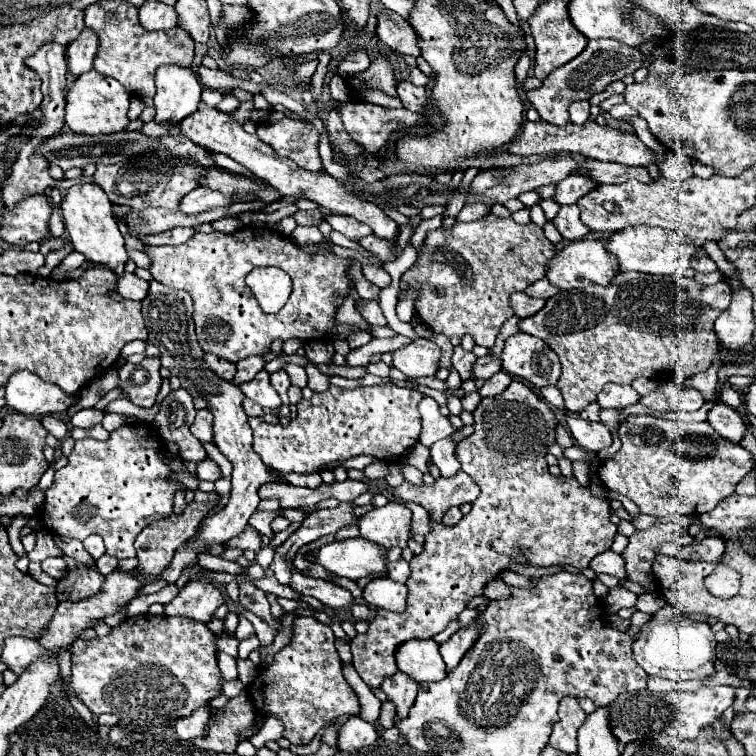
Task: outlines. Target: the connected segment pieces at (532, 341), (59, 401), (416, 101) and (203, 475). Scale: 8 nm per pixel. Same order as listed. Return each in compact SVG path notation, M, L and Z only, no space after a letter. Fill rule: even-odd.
M517 332L505 340L501 362L503 370L537 388L557 384L561 374L557 354L541 338L533 338L525 332Z
M17 370L9 384L5 386L7 406L25 416L45 416L53 412L63 412L71 406L71 394L61 392L55 384L43 382L29 370Z
M407 80L397 82L397 98L403 102L403 106L411 112L421 112L425 104L425 88L415 86Z
M210 458L197 462L196 474L199 479L211 482L215 482L223 476L218 465Z

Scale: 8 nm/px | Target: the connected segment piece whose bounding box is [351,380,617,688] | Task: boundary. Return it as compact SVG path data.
M513 380L499 396L481 398L473 418L475 432L457 444L455 456L461 462L463 472L467 472L479 484L479 498L473 502L471 512L455 526L445 526L433 518L429 520L431 532L425 536L425 550L419 556L413 556L409 562L411 576L405 582L409 588L407 610L392 613L377 609L373 620L369 622L369 630L365 634L357 634L351 640L353 666L371 688L379 688L385 676L393 676L397 672L395 652L403 642L413 638L433 638L439 634L475 596L483 596L483 588L507 572L509 564L517 564L513 560L515 556L525 558L523 566L547 568L553 564L569 564L587 568L597 554L611 548L617 534L617 526L609 522L607 500L593 496L589 488L583 488L581 492L581 486L575 478L555 478L549 474L545 454L549 452L549 446L555 444L555 428L559 422L549 404L531 388L527 388L521 380Z

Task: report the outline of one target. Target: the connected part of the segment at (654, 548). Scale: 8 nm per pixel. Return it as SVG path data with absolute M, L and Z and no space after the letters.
M673 522L667 524L655 524L647 530L637 530L633 536L629 536L629 544L625 552L621 554L625 560L627 580L637 582L647 592L657 590L657 578L653 574L653 562L659 554L659 546L663 542L677 542L677 544L691 544L693 538L689 532Z

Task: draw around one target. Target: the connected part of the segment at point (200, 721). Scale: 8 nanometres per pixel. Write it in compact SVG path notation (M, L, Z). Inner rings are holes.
M201 708L201 712L193 712L193 716L189 718L181 718L173 724L173 730L177 732L177 736L181 740L191 740L191 738L199 738L203 736L205 724L209 720L211 708Z

